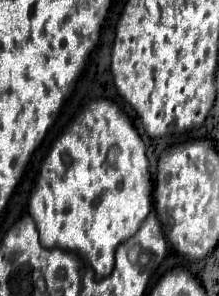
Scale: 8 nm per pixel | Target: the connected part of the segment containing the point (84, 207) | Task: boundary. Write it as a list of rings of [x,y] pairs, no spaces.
[[[107,98],[92,100],[70,122],[40,167],[38,181],[28,199],[28,211],[40,231],[42,247],[76,251],[92,265],[96,279],[110,275],[116,247],[130,239],[152,211],[152,177],[148,169],[146,147],[132,121],[116,103]]]

